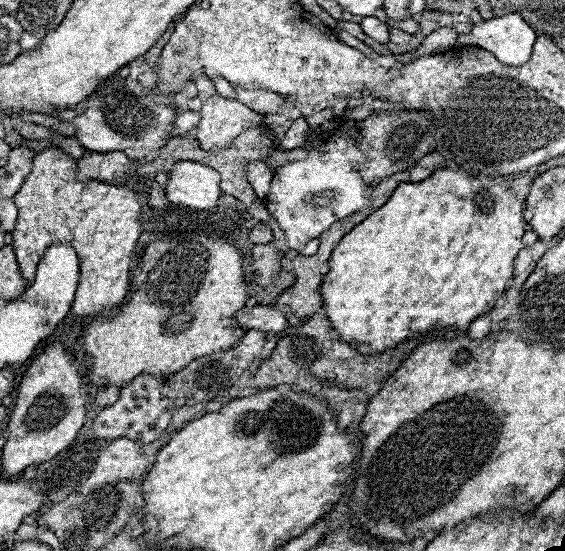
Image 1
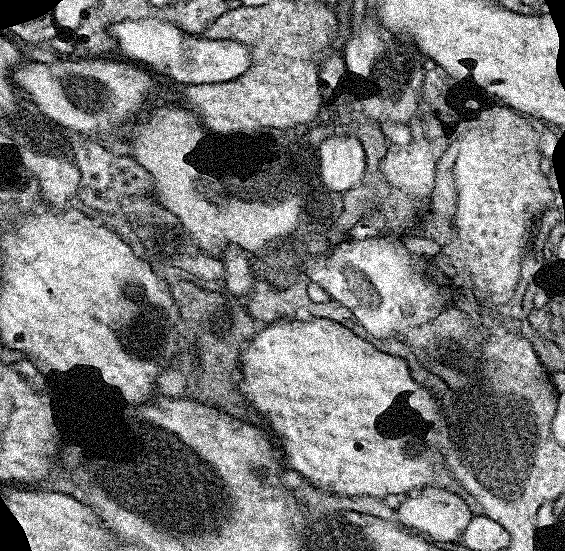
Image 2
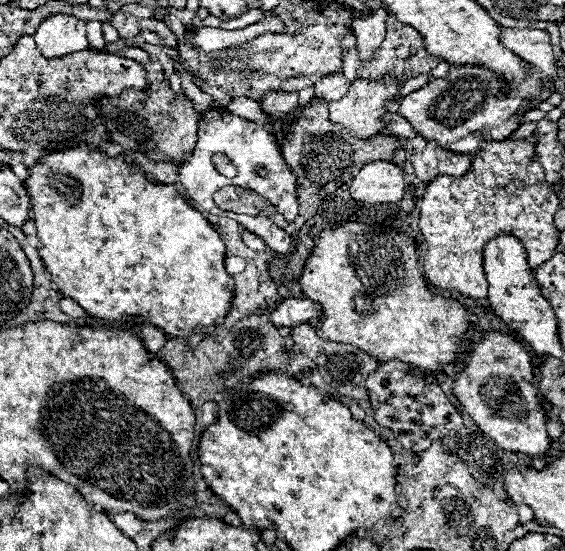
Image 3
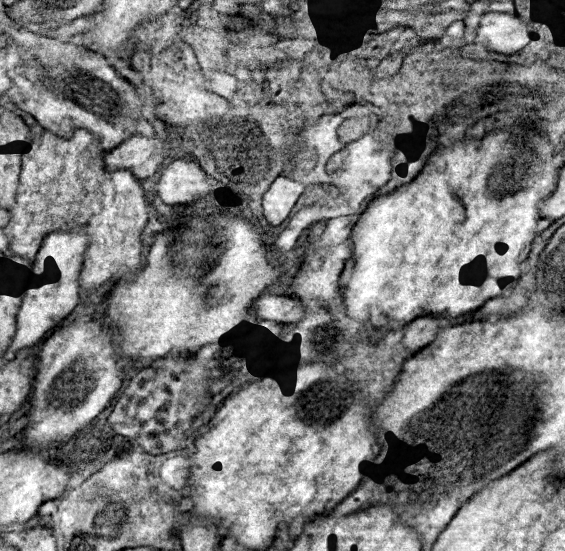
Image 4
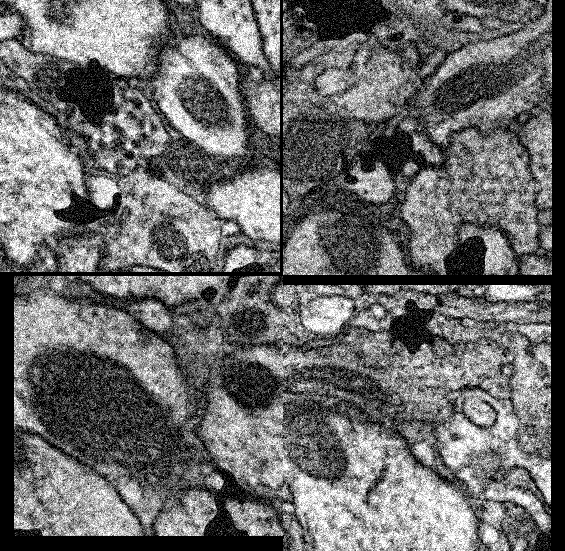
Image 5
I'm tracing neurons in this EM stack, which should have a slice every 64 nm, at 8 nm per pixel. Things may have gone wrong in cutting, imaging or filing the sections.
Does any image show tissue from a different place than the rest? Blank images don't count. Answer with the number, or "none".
none

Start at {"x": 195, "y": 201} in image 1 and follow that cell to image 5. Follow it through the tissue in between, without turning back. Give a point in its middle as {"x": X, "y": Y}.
{"x": 370, "y": 180}

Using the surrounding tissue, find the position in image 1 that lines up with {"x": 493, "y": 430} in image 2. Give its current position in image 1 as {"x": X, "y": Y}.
{"x": 492, "y": 119}

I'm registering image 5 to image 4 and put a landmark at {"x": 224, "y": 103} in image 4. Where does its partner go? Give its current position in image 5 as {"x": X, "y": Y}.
{"x": 326, "y": 102}

